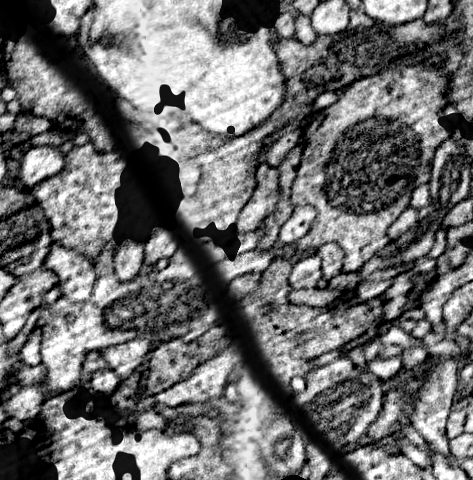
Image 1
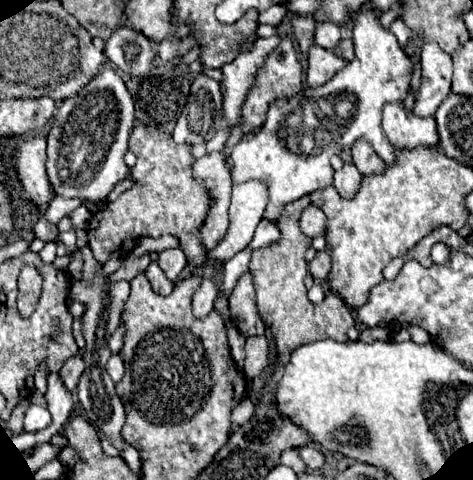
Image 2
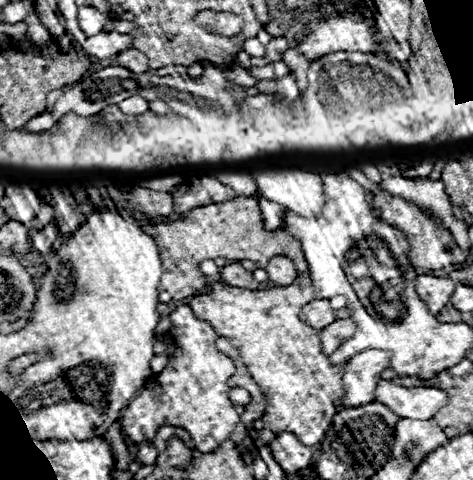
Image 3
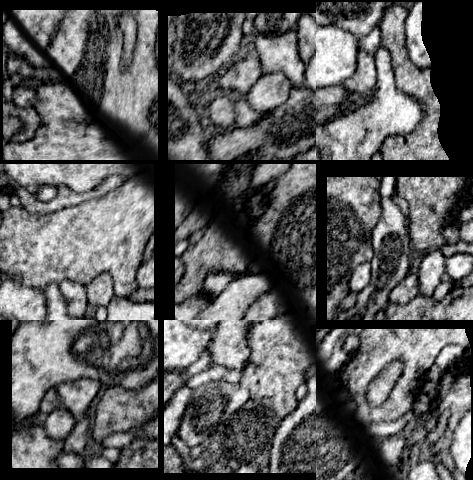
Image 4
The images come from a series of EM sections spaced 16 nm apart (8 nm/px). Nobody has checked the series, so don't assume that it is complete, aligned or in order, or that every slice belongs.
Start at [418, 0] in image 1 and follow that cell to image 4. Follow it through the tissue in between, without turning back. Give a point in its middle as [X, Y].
[329, 56]

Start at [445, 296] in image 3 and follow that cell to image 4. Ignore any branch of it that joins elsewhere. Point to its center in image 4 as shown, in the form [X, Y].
[78, 396]

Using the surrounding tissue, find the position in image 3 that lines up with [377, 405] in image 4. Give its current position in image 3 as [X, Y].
[241, 18]

